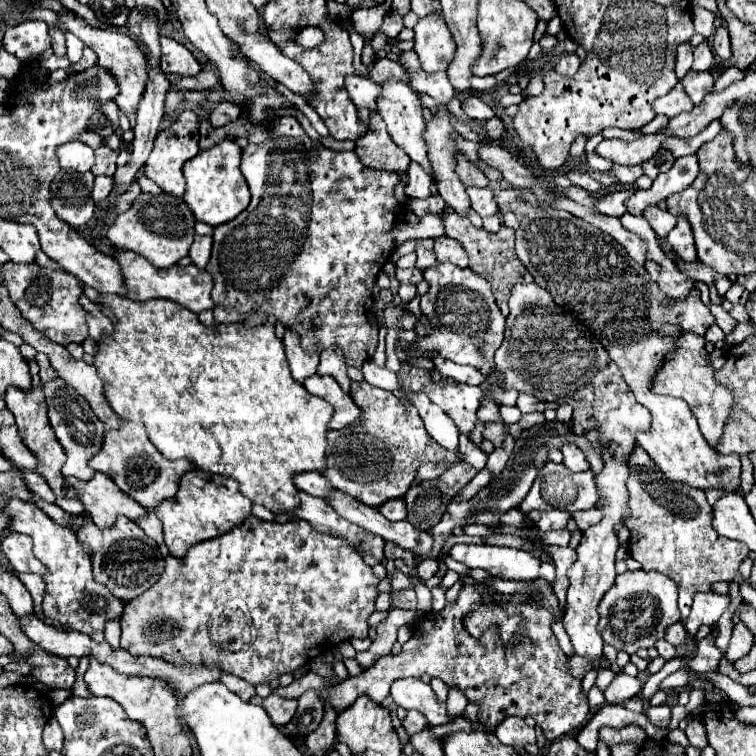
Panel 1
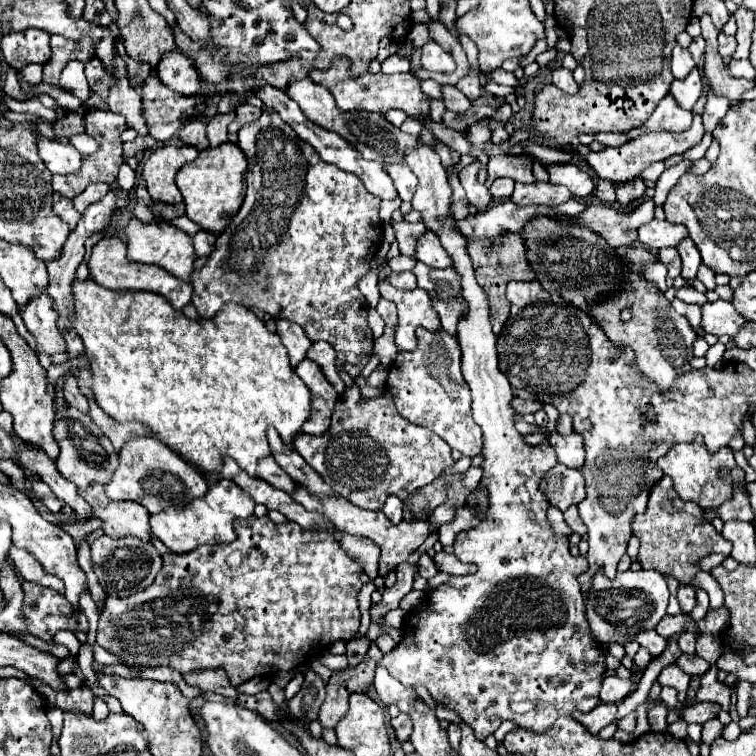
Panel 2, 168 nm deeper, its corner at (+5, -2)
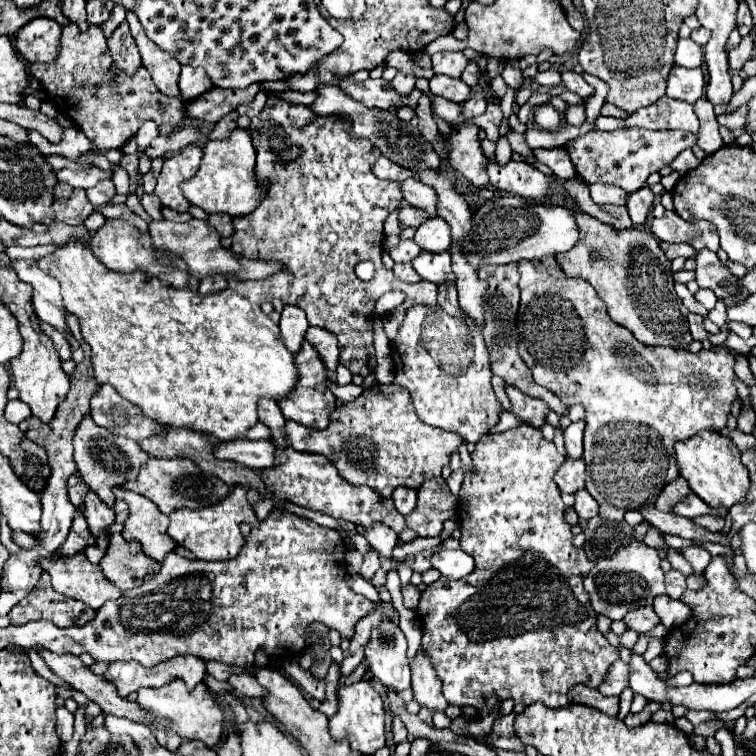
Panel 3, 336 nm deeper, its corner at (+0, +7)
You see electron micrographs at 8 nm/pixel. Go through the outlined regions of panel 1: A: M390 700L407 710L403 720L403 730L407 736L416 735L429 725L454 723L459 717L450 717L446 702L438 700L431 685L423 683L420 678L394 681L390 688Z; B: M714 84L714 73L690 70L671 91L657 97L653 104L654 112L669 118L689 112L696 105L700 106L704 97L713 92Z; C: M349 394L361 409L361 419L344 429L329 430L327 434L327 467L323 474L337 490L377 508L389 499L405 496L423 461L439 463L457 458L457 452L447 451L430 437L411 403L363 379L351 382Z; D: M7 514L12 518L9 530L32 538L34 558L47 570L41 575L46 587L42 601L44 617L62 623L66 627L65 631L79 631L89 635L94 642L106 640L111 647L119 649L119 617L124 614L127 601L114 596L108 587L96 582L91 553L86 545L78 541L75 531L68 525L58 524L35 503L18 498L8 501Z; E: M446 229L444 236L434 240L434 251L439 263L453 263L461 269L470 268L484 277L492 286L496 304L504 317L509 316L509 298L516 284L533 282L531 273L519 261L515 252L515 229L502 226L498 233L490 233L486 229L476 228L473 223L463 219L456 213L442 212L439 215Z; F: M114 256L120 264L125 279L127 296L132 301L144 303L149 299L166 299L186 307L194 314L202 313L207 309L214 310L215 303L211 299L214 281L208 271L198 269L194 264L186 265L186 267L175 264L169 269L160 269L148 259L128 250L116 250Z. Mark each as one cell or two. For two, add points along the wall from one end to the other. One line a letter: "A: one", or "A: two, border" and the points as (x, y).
A: two, border (407, 710), (418, 710), (429, 724)
B: two, border (681, 80), (680, 83), (694, 106)
C: one
D: two, border (118, 620), (110, 619), (105, 623), (103, 627), (105, 639)
E: two, border (444, 236), (454, 238), (463, 247), (468, 255), (469, 267)
F: one

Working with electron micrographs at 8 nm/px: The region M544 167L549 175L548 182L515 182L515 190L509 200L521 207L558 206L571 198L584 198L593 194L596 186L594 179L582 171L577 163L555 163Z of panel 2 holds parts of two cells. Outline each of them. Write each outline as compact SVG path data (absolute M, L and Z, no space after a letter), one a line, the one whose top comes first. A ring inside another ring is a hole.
M577 163L544 165L548 175L548 182L553 185L567 187L574 198L587 197L593 194L595 188L594 179L582 171Z
M515 182L515 190L509 200L521 207L558 206L574 198L567 187L553 185L550 182L521 183Z

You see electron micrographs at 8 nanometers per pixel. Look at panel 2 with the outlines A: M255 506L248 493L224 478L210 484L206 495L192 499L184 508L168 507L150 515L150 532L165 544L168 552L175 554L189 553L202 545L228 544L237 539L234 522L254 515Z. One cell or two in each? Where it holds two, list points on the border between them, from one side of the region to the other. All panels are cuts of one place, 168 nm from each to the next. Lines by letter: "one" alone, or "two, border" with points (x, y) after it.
A: one

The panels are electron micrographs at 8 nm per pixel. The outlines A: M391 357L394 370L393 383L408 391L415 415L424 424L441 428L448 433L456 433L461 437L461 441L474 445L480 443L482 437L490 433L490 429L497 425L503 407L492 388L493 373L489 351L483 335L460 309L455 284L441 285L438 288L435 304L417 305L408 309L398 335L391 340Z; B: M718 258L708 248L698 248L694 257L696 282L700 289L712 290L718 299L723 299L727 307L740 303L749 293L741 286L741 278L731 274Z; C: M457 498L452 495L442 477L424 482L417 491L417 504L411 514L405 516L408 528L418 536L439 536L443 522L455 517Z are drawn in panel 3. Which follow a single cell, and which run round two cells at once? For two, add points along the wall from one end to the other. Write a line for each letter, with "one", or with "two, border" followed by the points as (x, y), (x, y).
A: one
B: one
C: one

